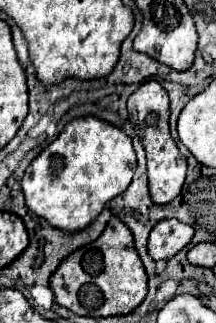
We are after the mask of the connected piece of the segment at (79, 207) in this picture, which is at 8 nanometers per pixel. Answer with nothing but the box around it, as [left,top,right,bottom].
[21,116,135,232]

